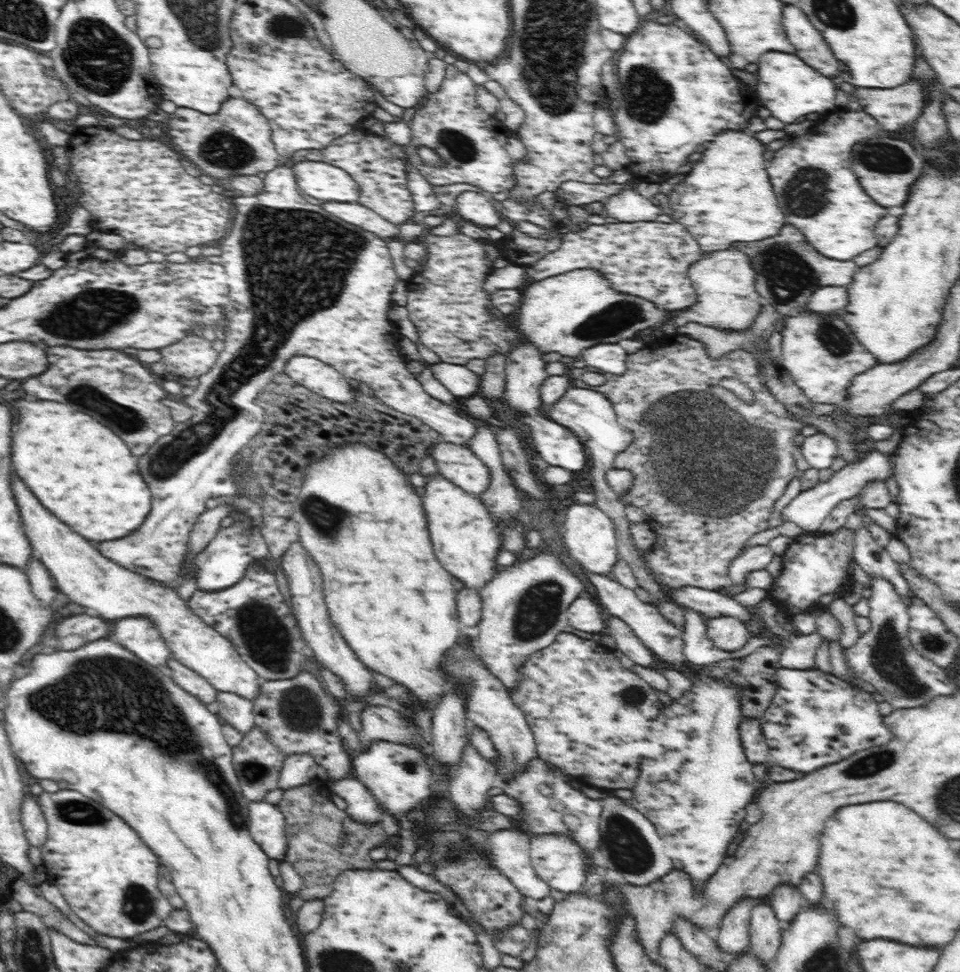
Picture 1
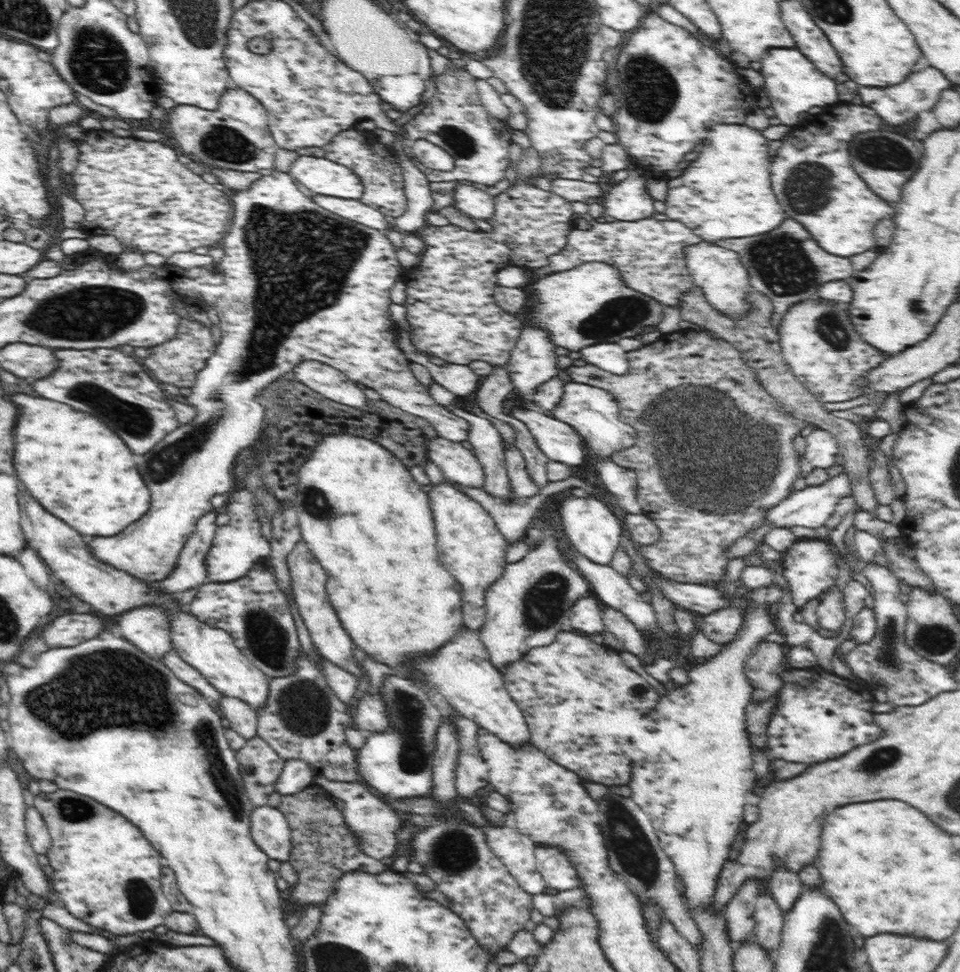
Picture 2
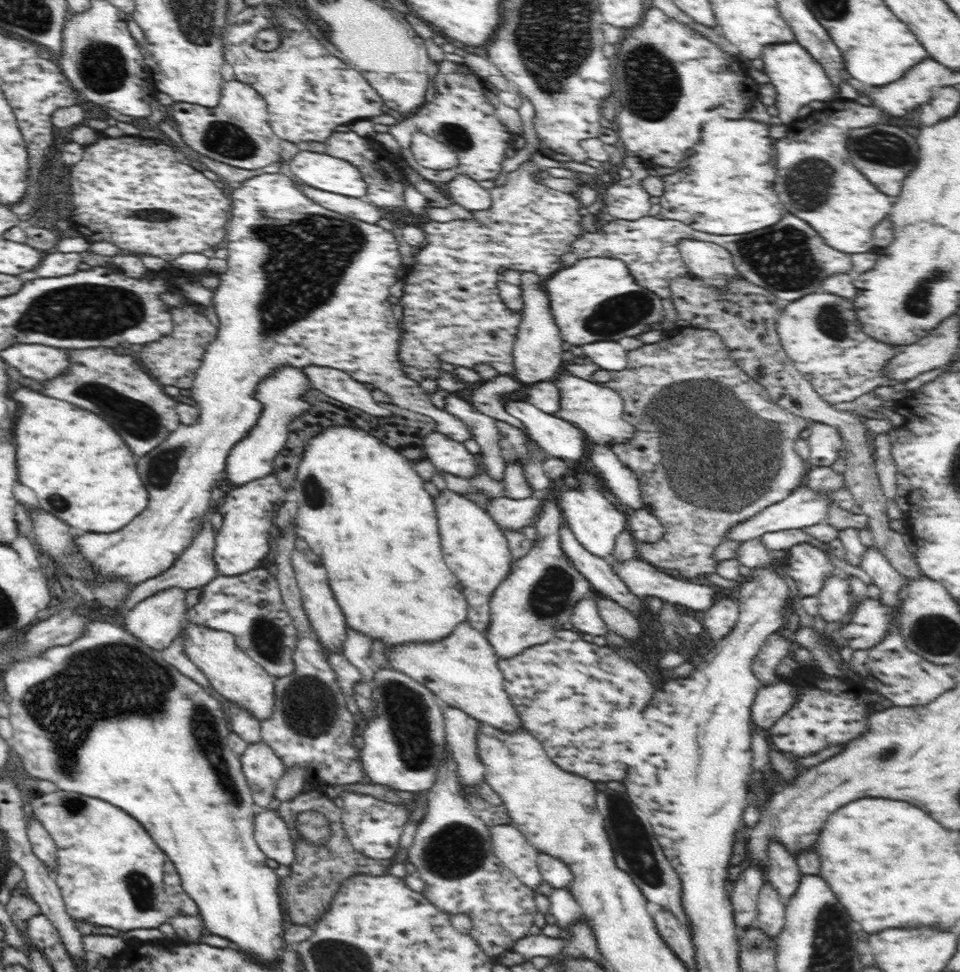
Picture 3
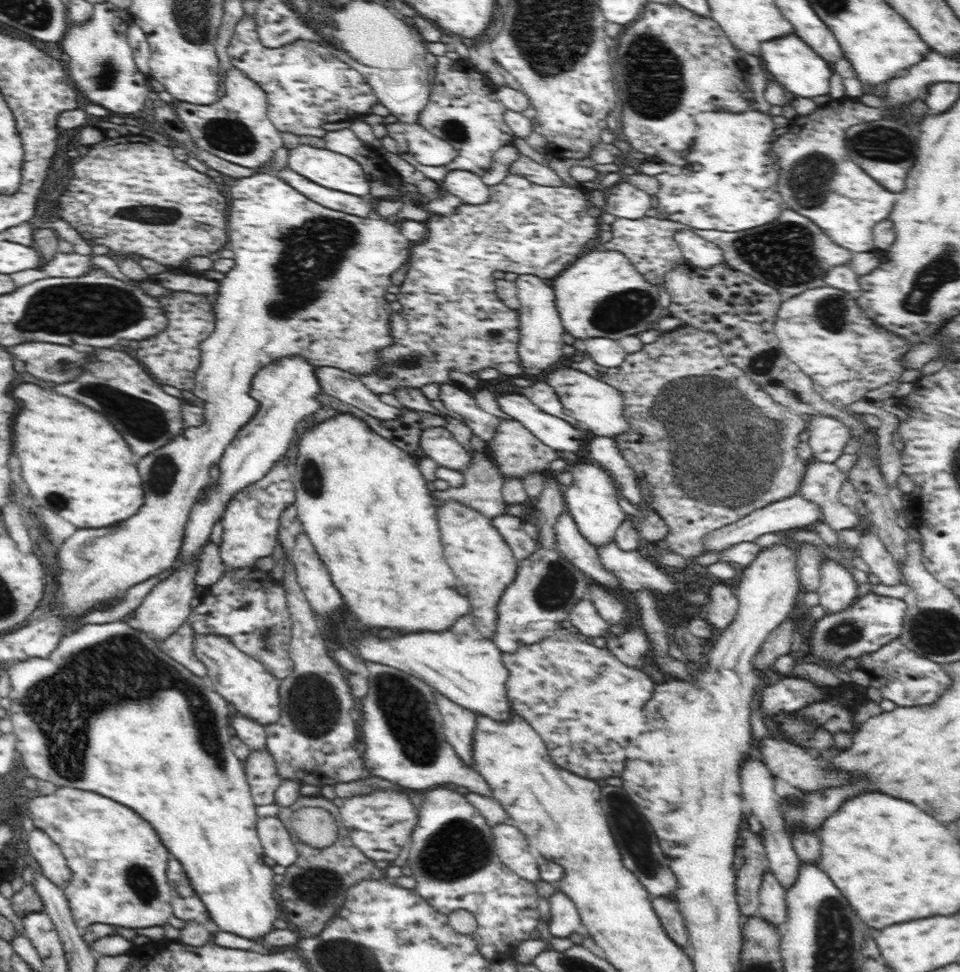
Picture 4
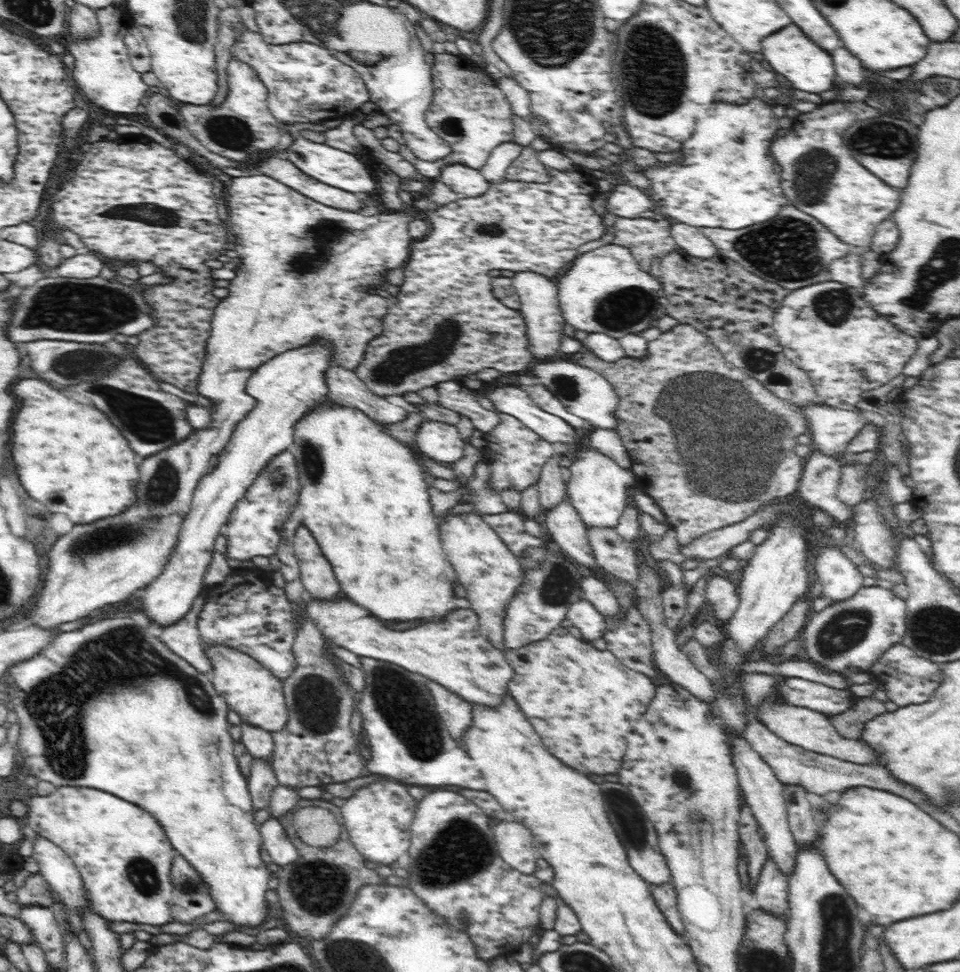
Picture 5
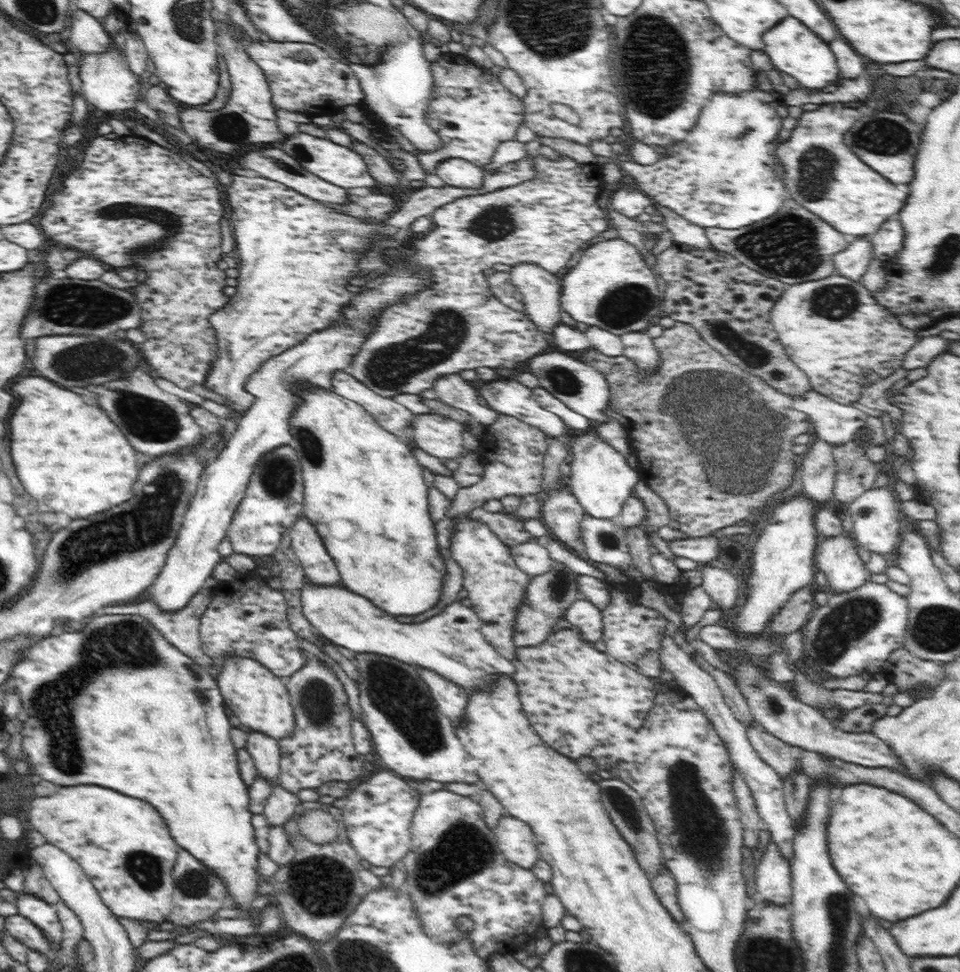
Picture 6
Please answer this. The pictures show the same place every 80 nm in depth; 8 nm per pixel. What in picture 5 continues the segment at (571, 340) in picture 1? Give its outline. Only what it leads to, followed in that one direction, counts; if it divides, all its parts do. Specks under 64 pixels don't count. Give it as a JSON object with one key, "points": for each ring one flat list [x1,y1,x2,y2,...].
{"points":[[609,243,592,251,581,254,572,261,572,264,558,278,556,278,555,281,557,282,559,289,558,302,562,316,564,317,564,322,570,324,570,326,574,326,574,328,578,330,583,330,587,333,602,332,608,336,619,339,625,334,636,334,646,330,647,328,656,327,658,318,663,314,663,307,660,305,660,303,658,303,658,300,664,297,664,293,662,292,662,284,658,282,654,276,651,276,650,273,640,269,640,264,638,264,636,259,634,259,634,255,630,253,630,249,624,246]]}

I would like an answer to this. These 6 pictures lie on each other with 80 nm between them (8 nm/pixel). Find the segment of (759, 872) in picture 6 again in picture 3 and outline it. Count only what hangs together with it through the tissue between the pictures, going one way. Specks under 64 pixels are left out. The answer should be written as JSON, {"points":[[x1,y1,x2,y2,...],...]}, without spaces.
{"points":[[768,881,760,889,757,908,758,928,770,939,776,939,785,925,785,904,778,891]]}

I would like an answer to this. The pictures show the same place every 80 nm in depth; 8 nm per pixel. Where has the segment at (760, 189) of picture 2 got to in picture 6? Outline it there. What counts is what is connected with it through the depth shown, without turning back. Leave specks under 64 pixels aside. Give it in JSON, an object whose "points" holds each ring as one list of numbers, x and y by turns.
{"points":[[759,89,747,90,742,94,718,92,704,106,698,122,695,122,696,126,690,130,686,140,666,147,666,154,659,156,655,164,642,166,635,161,622,162,619,169,625,175,636,179,636,183,640,185,643,192,653,200,653,207,664,206,703,229,716,227,734,230,760,222,776,214,784,206,784,200,790,198,785,182,782,180,782,172,774,172,776,166,780,166,774,160,774,152,777,148,776,144,779,143,778,132,782,130,782,117,778,115,776,108,783,104,783,97,777,91,767,92]]}

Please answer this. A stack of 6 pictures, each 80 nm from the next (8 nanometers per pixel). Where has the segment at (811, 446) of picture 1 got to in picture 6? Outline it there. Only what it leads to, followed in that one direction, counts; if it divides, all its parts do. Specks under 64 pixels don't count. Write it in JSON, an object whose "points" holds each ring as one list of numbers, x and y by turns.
{"points":[[814,388,808,389,802,395,794,395,793,401,796,410,800,410,800,412,804,412,804,414,808,415,812,425,812,436,818,437,818,439,822,439,832,446,848,442,852,436,854,436,854,433,865,427,866,413,851,404,844,405,844,403,834,402,834,399,820,394,820,392]]}

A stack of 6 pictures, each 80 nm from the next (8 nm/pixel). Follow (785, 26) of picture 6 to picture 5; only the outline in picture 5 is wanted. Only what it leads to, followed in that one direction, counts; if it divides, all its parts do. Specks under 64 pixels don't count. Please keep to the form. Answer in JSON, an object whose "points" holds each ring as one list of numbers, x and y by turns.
{"points":[[794,23,790,26,786,25,777,33,769,34,761,42,761,53,764,55,765,66,774,73,785,76,790,81,790,89,798,88,798,90,820,94,824,90,833,88,836,72,834,72,832,55,816,46,814,41,810,42,810,38,806,37,802,30,798,30]]}

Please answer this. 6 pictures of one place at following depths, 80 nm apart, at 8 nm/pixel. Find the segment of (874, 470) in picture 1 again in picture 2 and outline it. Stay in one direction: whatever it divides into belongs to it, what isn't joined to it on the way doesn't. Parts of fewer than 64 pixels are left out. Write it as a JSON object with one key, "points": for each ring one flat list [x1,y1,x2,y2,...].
{"points":[[843,471,837,476,834,476,820,484,820,486,805,487,794,491,790,496,787,496,780,504,773,506,767,510,765,523,768,526,776,528,792,528,792,526,804,526,804,528,818,528,824,526,826,521,835,512,838,501,845,496,851,495,851,480,847,472]]}

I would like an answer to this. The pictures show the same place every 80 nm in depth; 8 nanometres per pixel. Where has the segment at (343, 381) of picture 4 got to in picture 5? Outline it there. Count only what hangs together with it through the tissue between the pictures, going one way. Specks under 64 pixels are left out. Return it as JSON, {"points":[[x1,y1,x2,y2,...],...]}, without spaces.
{"points":[[333,364,324,375,328,399,356,406,363,413,366,412,373,421,382,425,394,425,406,420,408,411,374,394,353,370]]}

